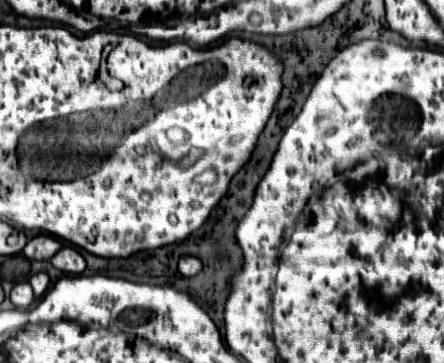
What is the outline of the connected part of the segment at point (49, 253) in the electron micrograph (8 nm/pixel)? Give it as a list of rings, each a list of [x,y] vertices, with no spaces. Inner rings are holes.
[[[41,233],[41,235],[35,235],[29,239],[29,243],[25,245],[23,253],[33,259],[33,261],[47,261],[51,259],[59,249],[63,247],[63,243],[53,237],[53,235],[47,235],[47,233]]]

